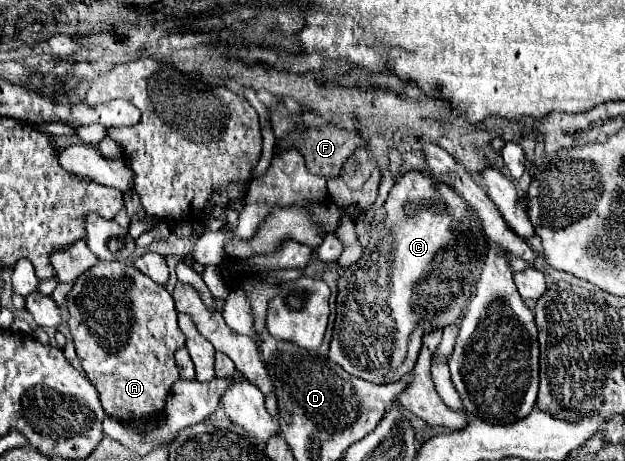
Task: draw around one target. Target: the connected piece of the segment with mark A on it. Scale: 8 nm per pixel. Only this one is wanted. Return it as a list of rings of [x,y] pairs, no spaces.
[[[99,261],[87,273],[75,279],[71,293],[67,295],[69,327],[75,341],[77,357],[89,377],[89,381],[99,391],[101,405],[109,417],[121,421],[133,419],[161,419],[165,407],[165,397],[179,373],[175,367],[175,351],[185,347],[185,335],[177,325],[177,309],[173,305],[171,293],[145,277],[139,269],[117,261]]]

